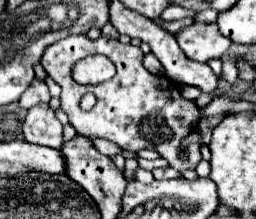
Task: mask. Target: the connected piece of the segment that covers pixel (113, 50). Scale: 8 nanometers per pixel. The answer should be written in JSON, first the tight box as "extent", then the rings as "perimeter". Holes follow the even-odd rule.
{"extent":[41,34,201,170],"perimeter":[[[87,34],[81,36],[69,36],[65,40],[59,40],[57,44],[51,44],[45,48],[45,56],[41,56],[41,64],[45,72],[61,86],[61,108],[69,116],[69,122],[73,128],[91,138],[105,138],[115,142],[117,146],[125,148],[153,148],[169,162],[175,170],[195,170],[197,162],[201,160],[199,148],[189,146],[185,150],[185,160],[175,156],[175,142],[181,144],[181,140],[189,134],[191,122],[199,118],[199,108],[195,102],[185,100],[177,86],[171,80],[165,80],[167,76],[155,76],[143,66],[143,52],[139,46],[121,44],[119,40],[105,38],[103,34],[97,40],[91,40]],[[91,54],[105,54],[117,68],[117,76],[113,76],[109,82],[101,82],[97,86],[81,86],[73,80],[71,68]],[[85,92],[93,92],[97,98],[97,104],[93,110],[83,112],[79,108],[79,100]]]}

